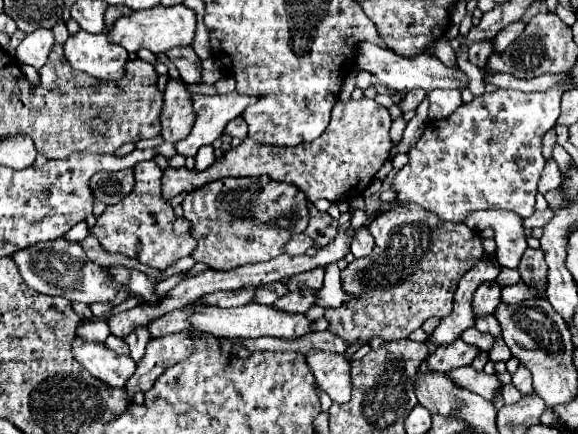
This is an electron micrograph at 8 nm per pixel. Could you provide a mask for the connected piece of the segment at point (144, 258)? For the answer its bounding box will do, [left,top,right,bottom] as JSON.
[90,161,196,271]

